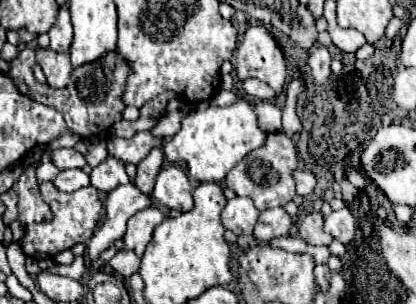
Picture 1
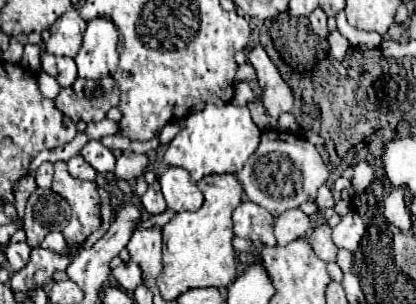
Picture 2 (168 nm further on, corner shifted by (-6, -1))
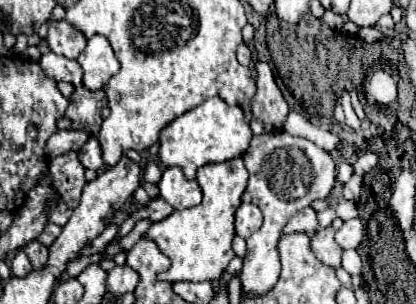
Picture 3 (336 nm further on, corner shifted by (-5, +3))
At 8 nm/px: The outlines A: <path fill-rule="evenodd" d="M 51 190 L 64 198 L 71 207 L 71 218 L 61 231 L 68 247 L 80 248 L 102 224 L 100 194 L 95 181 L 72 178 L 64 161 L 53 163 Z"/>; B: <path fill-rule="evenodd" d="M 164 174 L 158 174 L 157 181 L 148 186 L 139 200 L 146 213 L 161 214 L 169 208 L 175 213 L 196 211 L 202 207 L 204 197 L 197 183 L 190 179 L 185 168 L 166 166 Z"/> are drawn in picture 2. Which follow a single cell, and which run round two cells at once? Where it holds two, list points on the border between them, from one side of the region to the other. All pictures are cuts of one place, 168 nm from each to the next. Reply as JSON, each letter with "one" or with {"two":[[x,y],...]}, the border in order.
{"A":"one","B":{"two":[[157,180],[161,194],[167,207]]}}

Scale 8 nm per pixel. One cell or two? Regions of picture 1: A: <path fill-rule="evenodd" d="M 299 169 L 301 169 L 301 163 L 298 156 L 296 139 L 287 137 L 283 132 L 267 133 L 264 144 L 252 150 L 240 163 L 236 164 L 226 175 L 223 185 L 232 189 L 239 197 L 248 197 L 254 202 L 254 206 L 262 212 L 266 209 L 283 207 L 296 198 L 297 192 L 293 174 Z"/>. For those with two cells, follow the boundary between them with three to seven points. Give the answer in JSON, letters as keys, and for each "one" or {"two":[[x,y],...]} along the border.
{"A":"one"}

